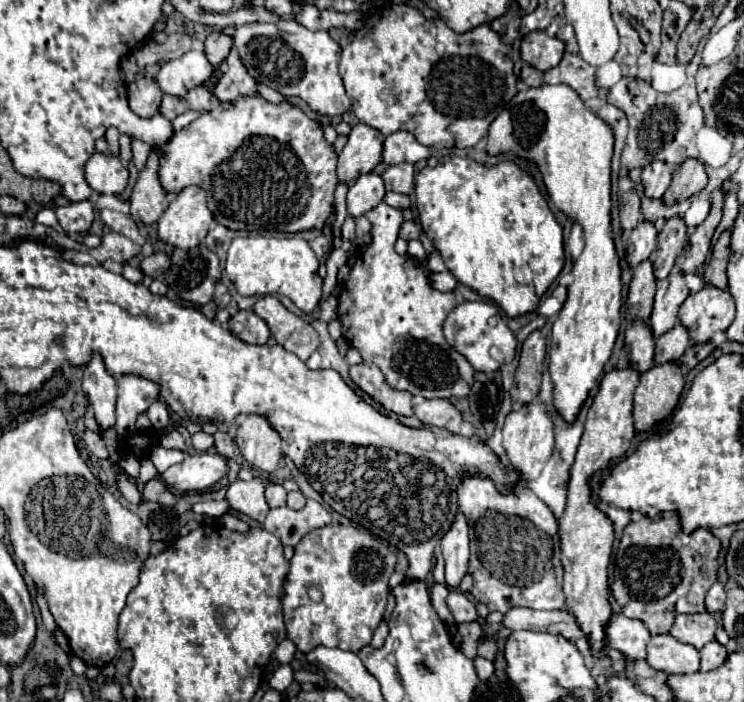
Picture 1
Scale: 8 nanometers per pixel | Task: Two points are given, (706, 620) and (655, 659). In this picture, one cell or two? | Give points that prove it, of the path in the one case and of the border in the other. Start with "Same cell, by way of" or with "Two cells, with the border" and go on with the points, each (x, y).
Two cells, with the border (669, 634), (672, 637), (674, 637), (674, 639), (680, 641), (680, 643), (690, 644), (691, 646), (694, 646), (696, 647), (696, 649), (699, 650)

